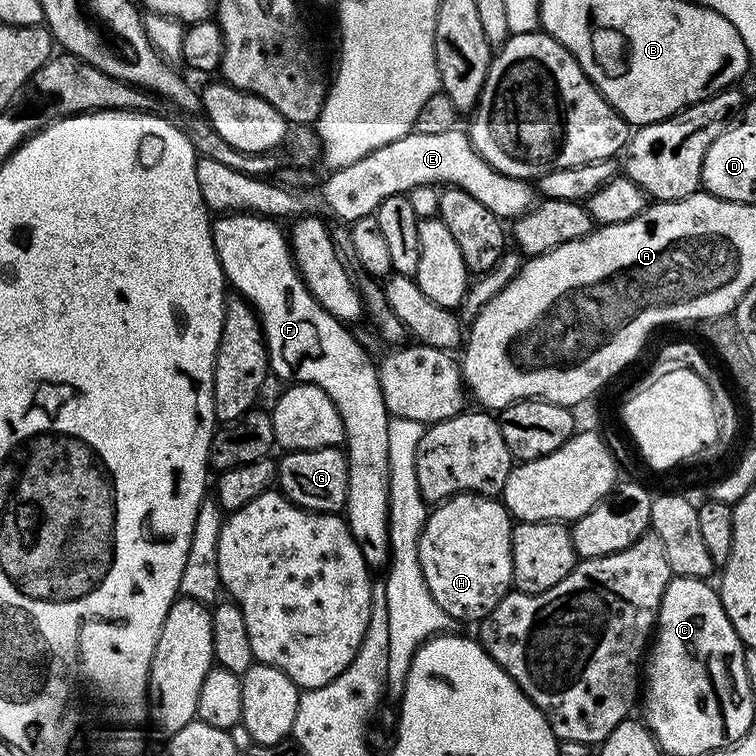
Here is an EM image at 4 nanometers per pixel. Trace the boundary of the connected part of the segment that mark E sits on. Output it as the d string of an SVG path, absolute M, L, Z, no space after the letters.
M459 127L442 134L418 134L413 130L394 142L386 142L386 146L378 146L378 150L358 158L358 162L335 169L320 192L329 214L351 222L373 215L386 198L403 196L414 190L414 186L427 184L466 190L470 198L478 198L486 210L501 218L515 218L533 207L533 185L494 170L494 166L490 166L490 162L486 162L472 145L471 135L460 131Z

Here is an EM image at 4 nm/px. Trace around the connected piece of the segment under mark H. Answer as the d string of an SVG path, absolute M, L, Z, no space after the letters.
M461 494L451 496L433 507L428 513L428 521L418 542L418 562L422 566L422 578L426 578L426 586L430 586L430 594L434 594L434 602L446 610L453 621L473 620L479 622L498 606L503 596L507 596L512 588L512 525L513 517L499 499L491 496Z

